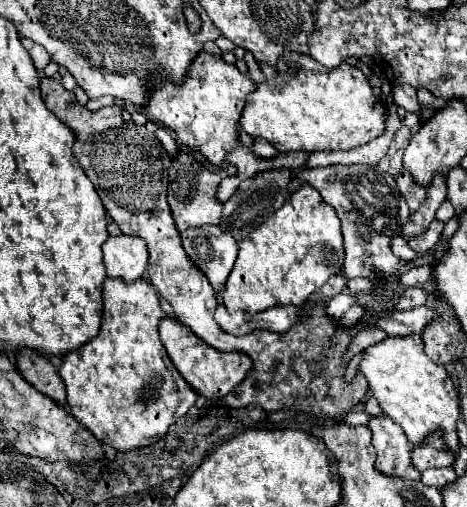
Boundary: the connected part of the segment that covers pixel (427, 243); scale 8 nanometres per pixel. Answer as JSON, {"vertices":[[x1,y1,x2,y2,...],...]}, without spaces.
{"vertices":[[434,220,422,236,418,236,418,238,412,238,412,240,410,240,410,248,412,248,418,256,428,254,428,252,438,244,440,234,442,234,442,228,444,228,444,222]]}

